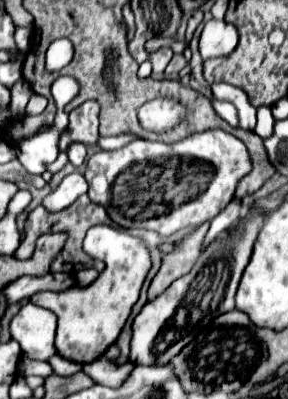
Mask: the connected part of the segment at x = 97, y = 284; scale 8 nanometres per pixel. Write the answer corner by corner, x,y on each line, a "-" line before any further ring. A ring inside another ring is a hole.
94,225
92,229
88,229
84,237
84,251
104,253
106,269
88,287
70,287
76,289
76,305
70,305
70,289
42,291
30,297
32,301
36,301
36,305
50,309
58,317
54,341
56,353
76,363
90,363
98,359
118,339
132,305
138,301
140,287
150,269
150,255
144,241
108,225

